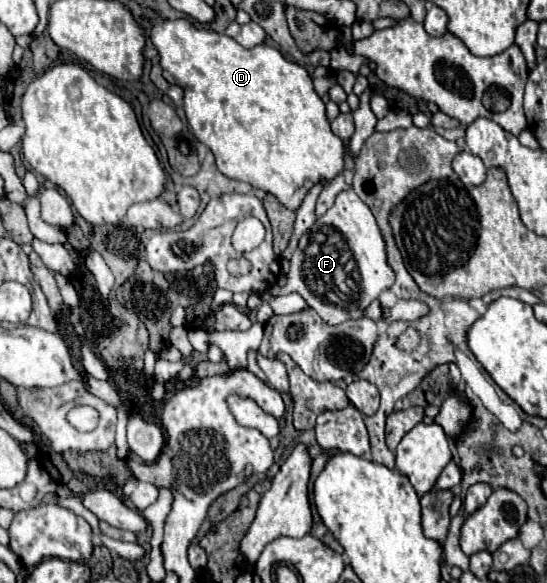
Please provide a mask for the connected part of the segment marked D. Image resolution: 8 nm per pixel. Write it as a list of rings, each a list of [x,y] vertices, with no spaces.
[[[183,18],[155,22],[151,42],[159,50],[167,82],[179,84],[185,92],[183,106],[195,136],[215,154],[217,166],[227,178],[261,188],[273,194],[285,208],[297,210],[315,184],[321,180],[329,182],[343,172],[345,142],[331,132],[325,104],[313,90],[307,68],[287,60],[277,48],[263,44],[247,50],[227,34],[195,28]]]

